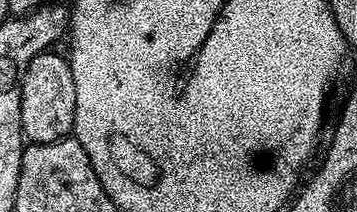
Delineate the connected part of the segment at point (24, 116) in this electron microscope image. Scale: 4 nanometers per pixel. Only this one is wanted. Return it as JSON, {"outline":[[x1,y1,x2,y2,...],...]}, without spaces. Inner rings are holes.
{"outline":[[56,51,39,53,22,70,19,86,21,127,28,142,36,145,53,143,68,136,75,127,77,87,73,83,70,60]]}

